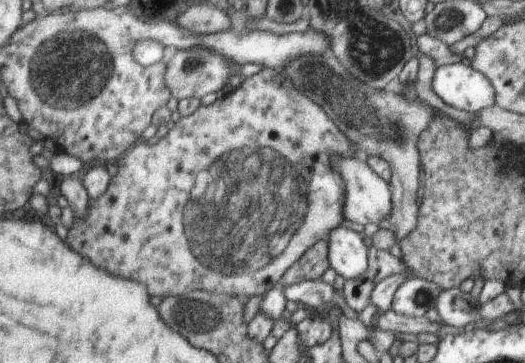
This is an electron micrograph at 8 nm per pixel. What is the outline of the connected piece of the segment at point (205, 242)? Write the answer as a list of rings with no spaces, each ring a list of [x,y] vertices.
[[[310,55],[298,56],[284,64],[282,69],[264,67],[258,73],[242,78],[238,89],[232,90],[222,99],[216,99],[209,105],[199,105],[190,116],[180,117],[162,138],[156,139],[155,142],[138,142],[132,149],[126,150],[122,158],[114,162],[117,171],[114,176],[109,177],[104,192],[98,198],[88,198],[86,218],[74,216],[66,234],[67,244],[77,251],[77,254],[88,258],[94,266],[101,267],[108,274],[136,280],[146,286],[151,296],[158,295],[163,299],[192,291],[224,293],[247,299],[272,289],[285,269],[296,262],[312,244],[320,240],[326,241],[329,233],[344,222],[342,202],[345,200],[345,183],[336,172],[330,170],[330,158],[352,156],[347,136],[328,120],[328,116],[310,100],[306,92],[302,92],[302,89],[290,82],[290,70],[297,70],[315,61]]]

